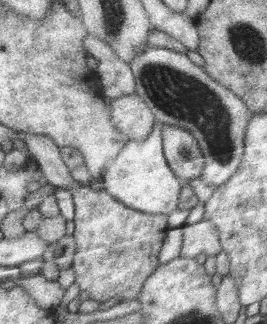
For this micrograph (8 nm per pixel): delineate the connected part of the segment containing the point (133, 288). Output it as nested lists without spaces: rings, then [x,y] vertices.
[[[18,131],[18,138],[26,142],[32,157],[38,160],[47,180],[58,187],[74,192],[77,202],[75,237],[78,254],[73,268],[78,272],[78,284],[98,302],[120,296],[121,301],[136,300],[142,294],[148,278],[162,266],[161,256],[170,228],[170,215],[145,213],[124,204],[106,188],[94,190],[76,180],[73,170],[63,158],[62,147],[44,135]]]

